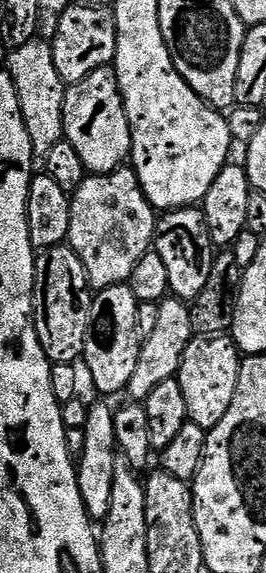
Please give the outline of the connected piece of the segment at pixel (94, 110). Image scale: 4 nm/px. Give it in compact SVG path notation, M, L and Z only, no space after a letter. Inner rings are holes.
M115 67L94 70L82 82L67 85L64 94L64 140L78 150L84 171L110 176L121 171L132 155L132 131L124 109L124 99L116 81Z

